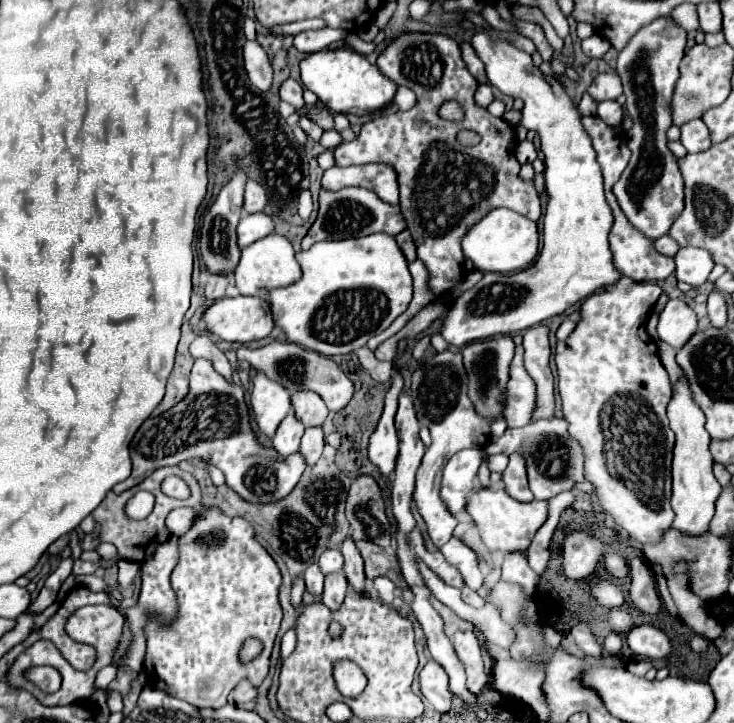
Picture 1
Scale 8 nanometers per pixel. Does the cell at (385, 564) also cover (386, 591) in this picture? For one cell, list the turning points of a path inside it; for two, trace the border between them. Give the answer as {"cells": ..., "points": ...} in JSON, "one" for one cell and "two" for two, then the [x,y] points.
{"cells":"two","points":[[370,583],[372,581],[375,581],[377,578],[387,577],[389,578],[389,580],[392,580],[396,584],[398,596]]}

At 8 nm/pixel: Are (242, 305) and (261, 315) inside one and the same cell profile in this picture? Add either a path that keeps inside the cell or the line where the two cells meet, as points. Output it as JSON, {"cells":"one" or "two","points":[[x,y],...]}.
{"cells":"one","points":[[253,307]]}

